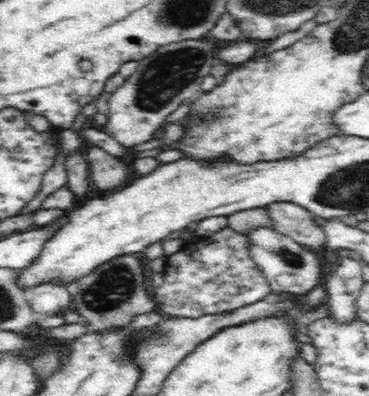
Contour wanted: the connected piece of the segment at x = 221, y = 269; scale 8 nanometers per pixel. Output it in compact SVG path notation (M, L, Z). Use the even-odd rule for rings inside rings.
M227 226L210 238L201 238L198 242L181 244L179 251L166 258L163 270L163 283L152 288L152 295L157 302L157 310L168 317L200 318L204 315L230 312L262 300L272 291L266 277L256 268L247 252L247 236L236 233Z

